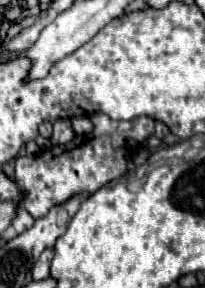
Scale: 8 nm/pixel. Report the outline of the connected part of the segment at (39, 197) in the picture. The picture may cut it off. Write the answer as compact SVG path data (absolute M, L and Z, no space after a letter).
M92 114L90 116L94 124L94 138L86 138L86 142L74 142L68 146L54 146L46 152L40 152L38 156L20 156L16 158L16 182L26 192L24 196L24 208L34 216L40 218L48 214L48 210L54 204L66 202L74 194L92 194L98 188L106 186L110 180L120 178L126 174L128 164L128 150L124 142L128 140L146 140L154 134L154 120L140 116L132 122L114 122L106 114Z

